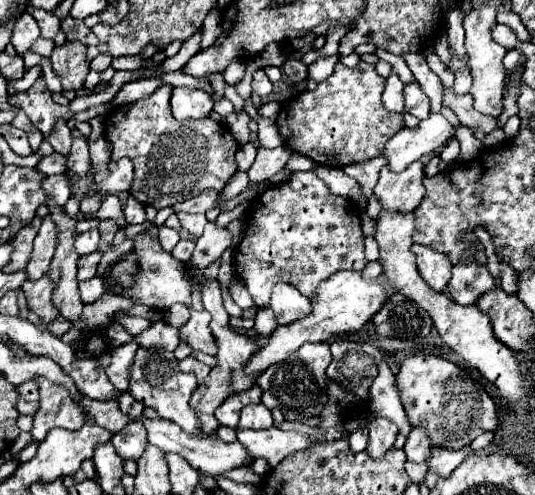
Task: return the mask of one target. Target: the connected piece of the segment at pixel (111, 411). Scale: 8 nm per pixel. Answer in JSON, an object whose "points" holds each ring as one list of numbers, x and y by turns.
{"points":[[81,397,81,401,85,401,85,409,89,409,89,415,97,421,99,427,109,429,109,433,119,433,127,423,131,423,127,419,127,415,123,415,119,411,117,399,113,401,89,401,87,397]]}

